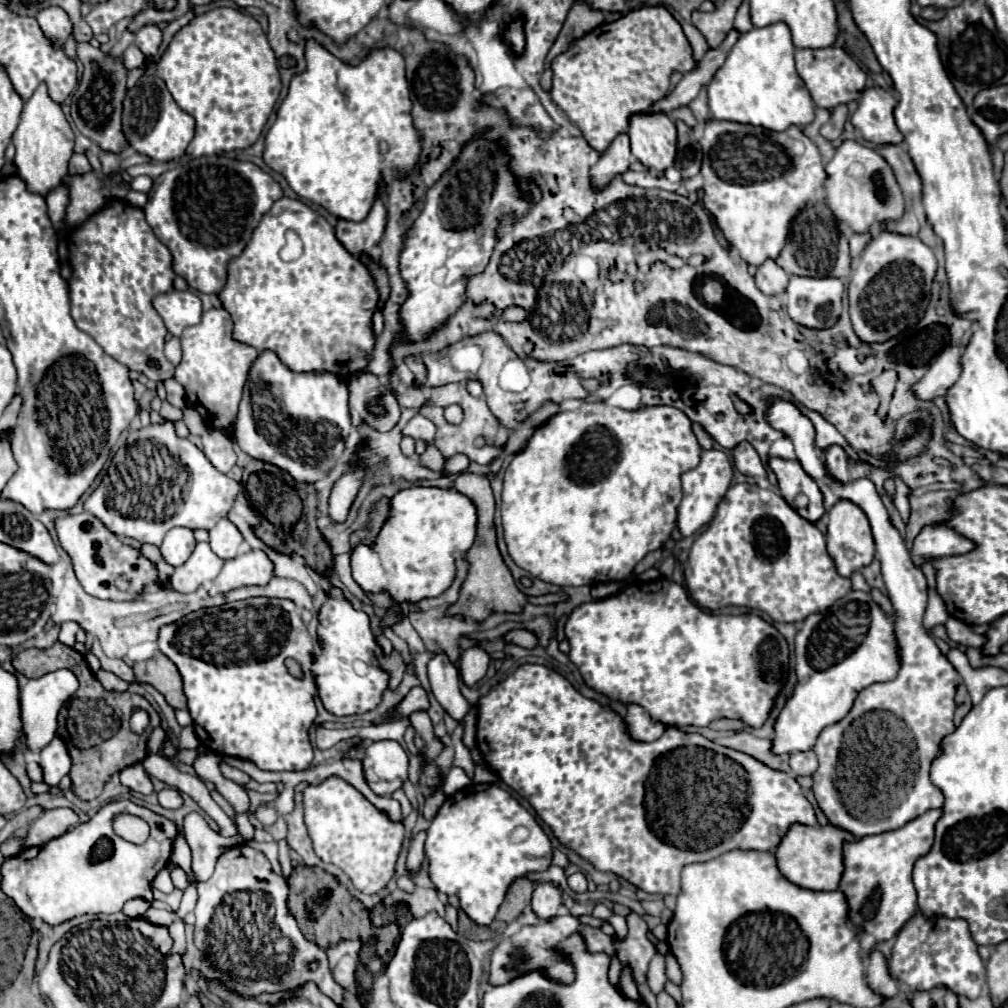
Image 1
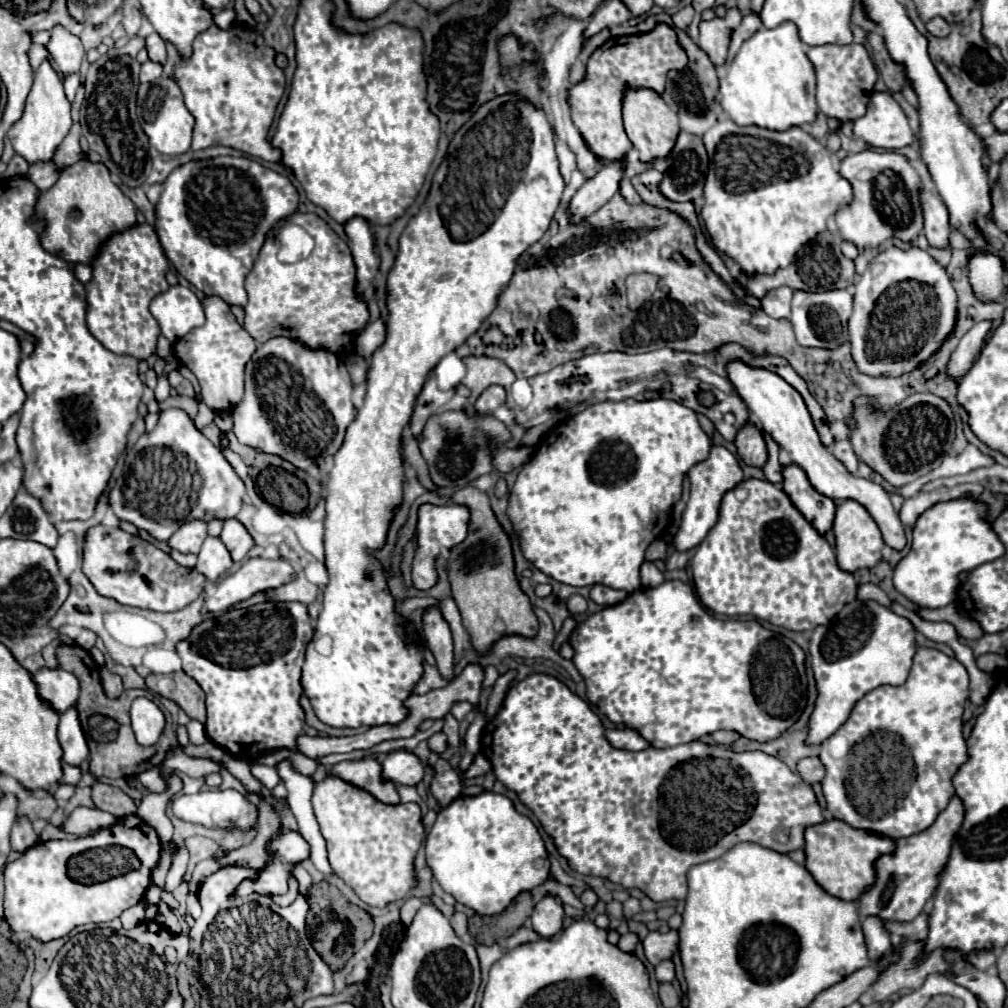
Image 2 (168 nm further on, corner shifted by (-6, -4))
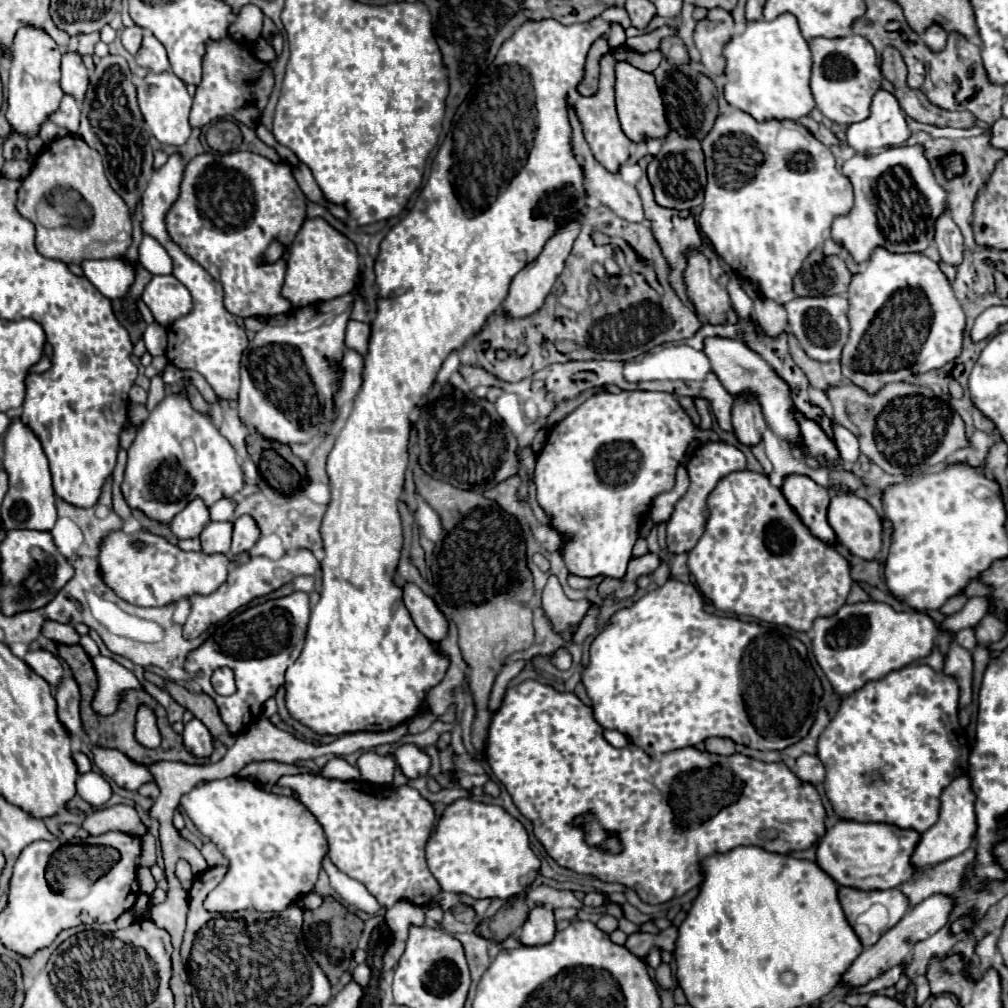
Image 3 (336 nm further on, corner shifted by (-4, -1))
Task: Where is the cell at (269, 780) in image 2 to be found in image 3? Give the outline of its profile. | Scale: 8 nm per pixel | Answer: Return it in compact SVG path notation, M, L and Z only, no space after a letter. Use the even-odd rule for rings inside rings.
M315 774L281 776L277 784L283 788L293 788L299 794L299 800L323 826L329 844L329 858L333 860L333 864L341 868L341 872L345 872L349 878L365 884L365 888L377 898L383 908L391 908L399 900L409 900L417 906L425 906L441 890L425 862L425 844L435 822L435 812L433 806L425 798L421 798L415 788L381 788L361 780L327 780Z

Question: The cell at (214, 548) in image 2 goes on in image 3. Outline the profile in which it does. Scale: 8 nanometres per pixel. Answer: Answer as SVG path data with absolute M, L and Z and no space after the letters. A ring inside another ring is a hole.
M211 522L199 538L205 554L229 554L231 522Z

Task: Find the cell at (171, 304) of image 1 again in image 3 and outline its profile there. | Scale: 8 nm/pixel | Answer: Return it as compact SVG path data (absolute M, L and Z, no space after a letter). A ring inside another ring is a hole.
M153 276L145 286L141 300L163 328L169 328L193 310L189 290L175 276Z

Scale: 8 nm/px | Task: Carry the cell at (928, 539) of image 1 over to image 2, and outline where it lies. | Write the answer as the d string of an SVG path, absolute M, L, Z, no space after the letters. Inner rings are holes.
M973 495L939 501L925 509L915 521L911 551L895 565L895 589L919 607L937 609L949 605L957 595L959 573L973 571L1005 553L1003 543L987 521L987 513L989 507Z

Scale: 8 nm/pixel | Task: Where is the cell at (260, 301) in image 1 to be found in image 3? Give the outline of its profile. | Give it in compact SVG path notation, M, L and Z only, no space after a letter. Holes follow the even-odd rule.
M305 218L293 244L289 246L271 242L267 252L263 254L263 262L273 264L285 254L289 254L289 258L287 258L287 272L281 296L291 302L293 310L305 306L319 306L321 302L339 298L357 286L359 260L355 244L341 232L337 232L333 226L329 226L323 218Z

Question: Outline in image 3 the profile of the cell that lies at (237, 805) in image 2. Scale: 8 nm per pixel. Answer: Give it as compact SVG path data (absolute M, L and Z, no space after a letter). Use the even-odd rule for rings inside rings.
M229 776L223 780L199 784L197 788L181 796L179 806L197 826L197 830L213 840L217 848L229 858L227 876L205 900L207 910L217 914L231 914L245 908L255 908L259 912L279 912L285 910L297 896L313 890L313 884L321 870L321 858L327 854L327 840L315 816L297 798L269 794L247 778Z

